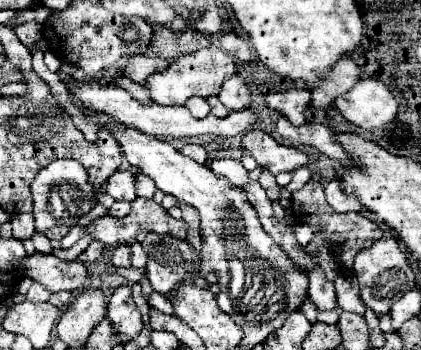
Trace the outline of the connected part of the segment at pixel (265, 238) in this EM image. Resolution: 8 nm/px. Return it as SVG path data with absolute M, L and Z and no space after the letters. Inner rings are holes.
M35 44L29 50L33 56L35 74L39 74L47 82L55 100L71 114L73 124L83 132L83 136L89 142L97 142L99 130L107 130L119 142L131 166L147 174L161 192L171 194L177 200L183 200L199 210L201 238L203 238L201 274L205 276L207 272L215 272L219 276L219 288L221 288L217 296L219 308L225 310L231 316L231 320L235 320L245 330L247 326L261 326L261 324L273 324L275 328L279 328L281 320L285 320L287 314L293 312L291 304L297 304L297 308L303 304L307 296L307 276L295 270L293 260L263 230L255 208L247 202L247 194L239 188L231 188L225 178L217 178L211 170L205 168L205 164L197 164L195 160L177 152L173 144L143 134L133 126L117 124L115 120L109 120L105 114L89 114L85 108L77 106L63 92L59 74L47 70L43 62L45 46ZM243 266L255 266L255 268L249 268L249 274L245 268L243 274Z

